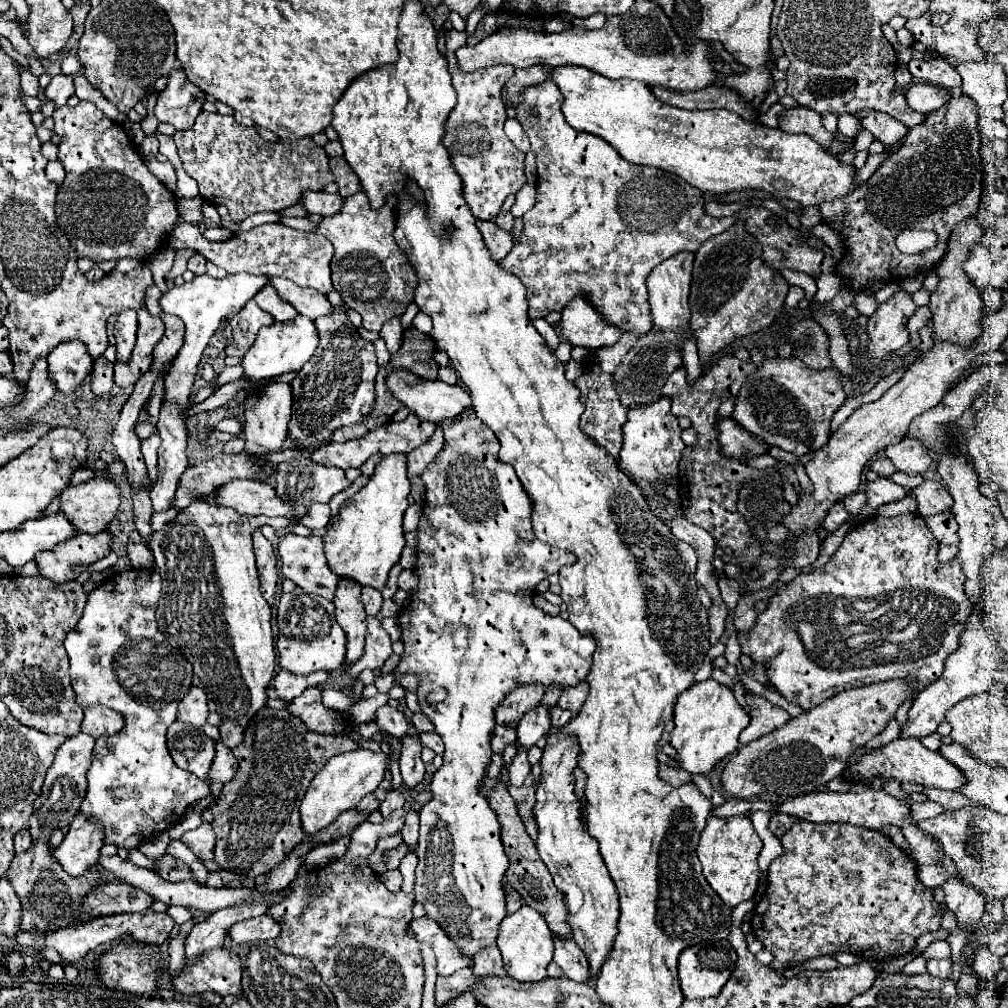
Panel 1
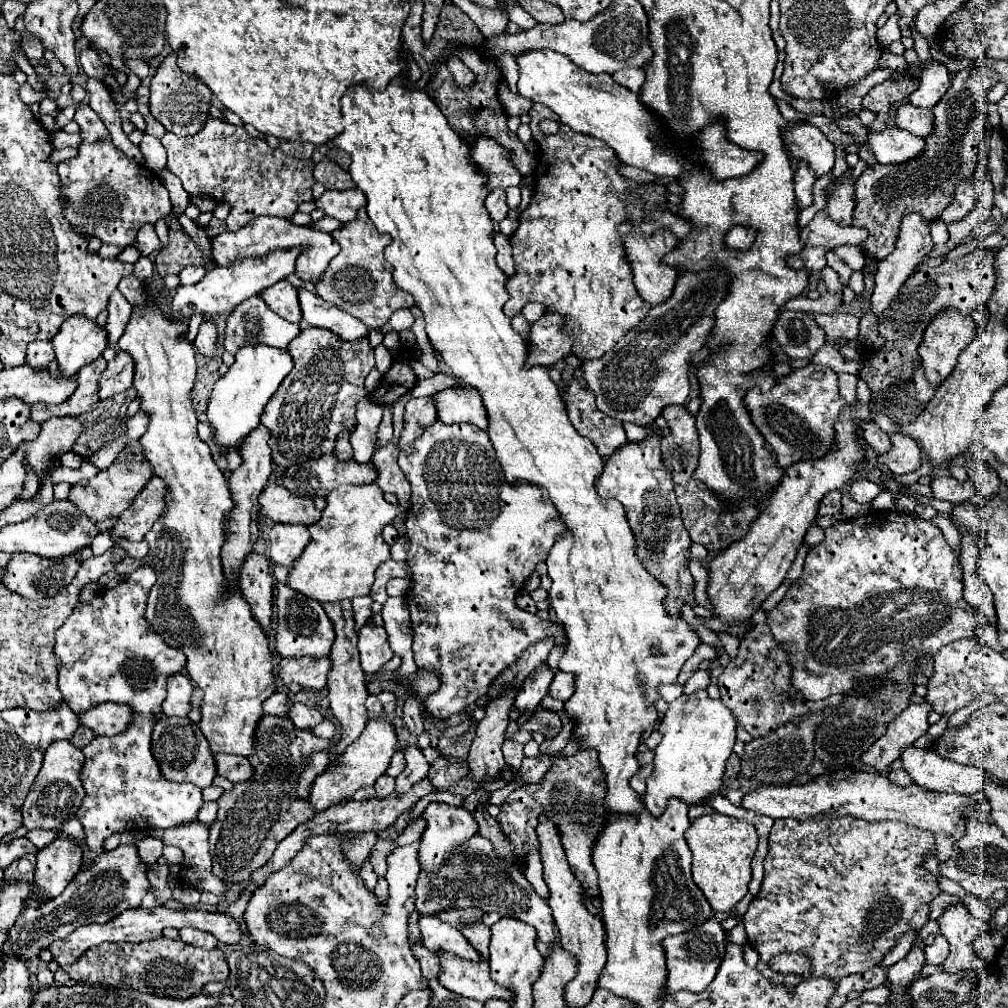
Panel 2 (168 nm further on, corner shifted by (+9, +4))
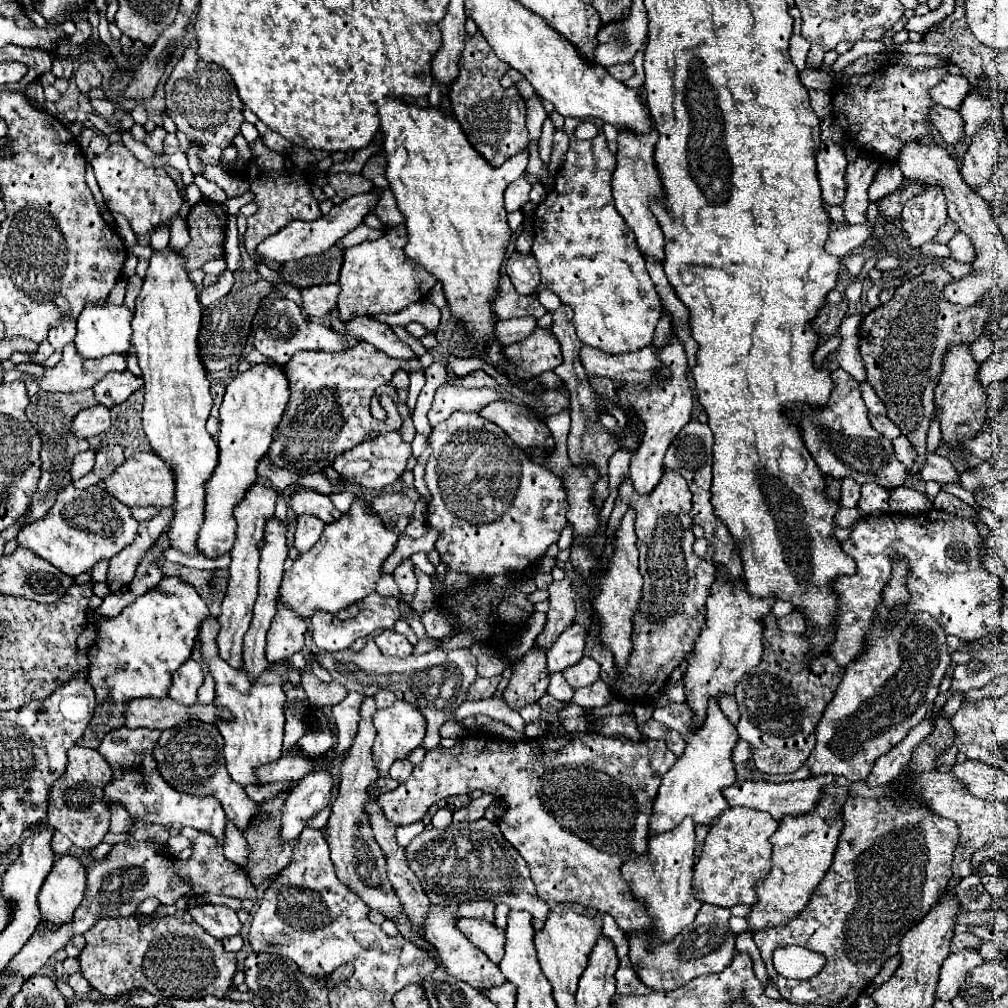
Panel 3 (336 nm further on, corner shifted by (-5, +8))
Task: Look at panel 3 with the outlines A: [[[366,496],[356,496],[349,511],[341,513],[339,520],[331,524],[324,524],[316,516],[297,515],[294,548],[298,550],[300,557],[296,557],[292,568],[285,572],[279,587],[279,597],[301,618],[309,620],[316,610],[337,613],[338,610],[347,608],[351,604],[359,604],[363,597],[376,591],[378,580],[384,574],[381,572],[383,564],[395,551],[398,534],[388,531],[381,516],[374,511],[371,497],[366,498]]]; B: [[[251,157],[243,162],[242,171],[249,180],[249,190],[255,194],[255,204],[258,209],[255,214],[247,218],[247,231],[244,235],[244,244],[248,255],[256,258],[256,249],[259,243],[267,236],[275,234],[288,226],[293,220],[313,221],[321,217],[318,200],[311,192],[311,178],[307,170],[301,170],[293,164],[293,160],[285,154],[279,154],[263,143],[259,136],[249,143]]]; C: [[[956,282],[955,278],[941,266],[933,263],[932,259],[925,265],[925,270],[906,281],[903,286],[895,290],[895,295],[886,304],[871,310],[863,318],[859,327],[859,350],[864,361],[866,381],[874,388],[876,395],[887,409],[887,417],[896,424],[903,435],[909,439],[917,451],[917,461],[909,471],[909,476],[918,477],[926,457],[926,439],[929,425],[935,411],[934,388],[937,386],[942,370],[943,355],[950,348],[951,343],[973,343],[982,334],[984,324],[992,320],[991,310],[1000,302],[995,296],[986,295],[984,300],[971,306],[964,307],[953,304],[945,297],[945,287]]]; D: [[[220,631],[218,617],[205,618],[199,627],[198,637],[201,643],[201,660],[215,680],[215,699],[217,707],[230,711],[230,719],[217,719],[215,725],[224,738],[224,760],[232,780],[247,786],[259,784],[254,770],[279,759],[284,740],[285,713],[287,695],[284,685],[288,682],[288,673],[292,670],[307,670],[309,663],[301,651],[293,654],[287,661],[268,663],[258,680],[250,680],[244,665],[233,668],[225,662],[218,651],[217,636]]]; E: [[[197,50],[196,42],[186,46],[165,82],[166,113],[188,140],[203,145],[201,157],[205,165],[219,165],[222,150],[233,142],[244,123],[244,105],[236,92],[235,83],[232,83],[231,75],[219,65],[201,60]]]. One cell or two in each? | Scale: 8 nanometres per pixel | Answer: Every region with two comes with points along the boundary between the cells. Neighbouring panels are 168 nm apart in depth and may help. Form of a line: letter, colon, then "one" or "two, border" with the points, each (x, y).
A: two, border (326, 524), (316, 542), (300, 554)
B: one
C: one
D: one
E: one

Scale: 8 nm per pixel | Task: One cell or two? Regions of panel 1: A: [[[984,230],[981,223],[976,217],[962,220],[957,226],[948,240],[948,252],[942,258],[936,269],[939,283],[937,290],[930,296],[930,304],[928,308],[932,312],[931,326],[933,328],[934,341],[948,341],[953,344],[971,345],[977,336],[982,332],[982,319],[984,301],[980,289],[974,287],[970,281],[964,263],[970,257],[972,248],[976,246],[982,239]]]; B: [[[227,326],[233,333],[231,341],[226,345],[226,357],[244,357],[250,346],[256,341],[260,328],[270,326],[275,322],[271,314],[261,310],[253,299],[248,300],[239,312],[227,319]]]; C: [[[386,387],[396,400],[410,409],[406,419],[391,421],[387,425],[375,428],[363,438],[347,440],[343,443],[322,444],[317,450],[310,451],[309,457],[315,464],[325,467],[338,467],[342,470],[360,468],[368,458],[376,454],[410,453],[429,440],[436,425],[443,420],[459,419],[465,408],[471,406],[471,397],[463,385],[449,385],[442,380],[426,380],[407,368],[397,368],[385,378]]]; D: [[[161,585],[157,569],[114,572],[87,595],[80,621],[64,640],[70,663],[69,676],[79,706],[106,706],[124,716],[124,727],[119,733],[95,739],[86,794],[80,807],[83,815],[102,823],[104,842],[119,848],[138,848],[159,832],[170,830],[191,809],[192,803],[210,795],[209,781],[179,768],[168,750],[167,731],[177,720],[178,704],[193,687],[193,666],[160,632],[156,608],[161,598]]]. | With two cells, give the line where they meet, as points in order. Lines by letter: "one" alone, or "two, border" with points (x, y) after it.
A: one
B: one
C: two, border (410, 411), (413, 411), (423, 420), (434, 421), (437, 424)
D: one

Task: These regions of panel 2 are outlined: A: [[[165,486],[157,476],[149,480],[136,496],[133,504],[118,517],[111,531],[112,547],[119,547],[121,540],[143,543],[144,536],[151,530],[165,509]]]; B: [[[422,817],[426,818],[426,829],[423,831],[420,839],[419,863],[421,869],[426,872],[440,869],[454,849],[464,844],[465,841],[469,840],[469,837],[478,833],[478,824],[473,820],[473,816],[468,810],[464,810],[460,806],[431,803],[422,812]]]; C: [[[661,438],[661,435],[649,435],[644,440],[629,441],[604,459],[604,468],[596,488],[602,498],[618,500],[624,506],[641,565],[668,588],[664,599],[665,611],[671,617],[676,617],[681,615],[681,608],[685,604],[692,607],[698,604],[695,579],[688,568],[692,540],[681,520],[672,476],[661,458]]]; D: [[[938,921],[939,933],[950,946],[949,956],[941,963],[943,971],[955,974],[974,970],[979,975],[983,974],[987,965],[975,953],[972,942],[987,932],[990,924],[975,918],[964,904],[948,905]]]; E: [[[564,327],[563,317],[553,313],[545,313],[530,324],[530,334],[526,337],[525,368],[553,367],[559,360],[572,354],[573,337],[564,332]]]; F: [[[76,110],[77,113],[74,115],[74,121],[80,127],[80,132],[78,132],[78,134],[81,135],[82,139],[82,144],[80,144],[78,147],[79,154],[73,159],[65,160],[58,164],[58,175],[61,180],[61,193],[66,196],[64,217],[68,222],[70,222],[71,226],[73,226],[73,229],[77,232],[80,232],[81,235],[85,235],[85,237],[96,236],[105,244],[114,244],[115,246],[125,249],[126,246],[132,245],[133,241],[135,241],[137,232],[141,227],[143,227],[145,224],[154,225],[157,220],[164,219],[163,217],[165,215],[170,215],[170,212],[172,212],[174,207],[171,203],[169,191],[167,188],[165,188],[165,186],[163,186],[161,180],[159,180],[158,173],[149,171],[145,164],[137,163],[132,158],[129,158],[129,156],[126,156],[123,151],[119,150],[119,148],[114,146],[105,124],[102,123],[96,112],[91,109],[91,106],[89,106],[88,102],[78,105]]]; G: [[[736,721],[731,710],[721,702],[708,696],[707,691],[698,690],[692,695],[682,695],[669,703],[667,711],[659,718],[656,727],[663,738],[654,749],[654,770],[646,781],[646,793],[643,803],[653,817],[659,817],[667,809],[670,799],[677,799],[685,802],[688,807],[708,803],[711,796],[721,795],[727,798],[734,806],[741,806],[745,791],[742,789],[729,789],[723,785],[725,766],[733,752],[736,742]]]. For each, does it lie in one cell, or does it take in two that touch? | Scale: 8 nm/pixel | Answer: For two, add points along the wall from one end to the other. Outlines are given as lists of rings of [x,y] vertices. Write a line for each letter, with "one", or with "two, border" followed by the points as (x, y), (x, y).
A: one
B: one
C: one
D: one
E: one
F: one
G: one

